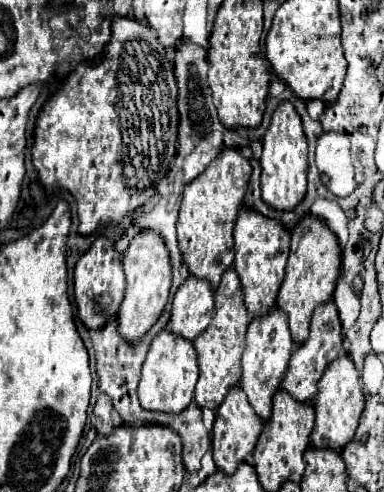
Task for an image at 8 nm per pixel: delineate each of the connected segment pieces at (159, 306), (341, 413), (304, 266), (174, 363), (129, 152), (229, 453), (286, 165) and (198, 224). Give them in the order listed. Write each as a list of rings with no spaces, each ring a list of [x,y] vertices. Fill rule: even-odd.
[[[142,231],[132,239],[128,251],[124,253],[122,265],[126,273],[126,293],[120,305],[120,313],[116,315],[118,333],[126,343],[136,343],[150,331],[150,327],[156,323],[166,307],[172,285],[170,255],[160,235],[156,235],[154,231]]]
[[[340,357],[330,363],[328,371],[318,383],[318,395],[314,399],[314,411],[316,411],[316,423],[312,431],[312,445],[320,449],[342,449],[348,445],[348,441],[354,441],[358,419],[364,409],[364,391],[362,383],[358,379],[358,371],[350,357]]]
[[[306,215],[292,231],[292,247],[286,265],[286,277],[276,301],[280,311],[288,315],[290,333],[298,345],[304,339],[308,339],[312,311],[318,305],[328,303],[332,299],[336,281],[340,277],[340,263],[342,263],[342,253],[336,235],[326,227],[324,221],[316,219],[314,215]]]
[[[162,331],[154,337],[146,361],[142,365],[142,379],[138,385],[138,399],[146,411],[160,413],[182,413],[194,399],[194,387],[198,379],[196,351],[190,341],[174,335],[172,331]]]
[[[114,19],[112,37],[100,59],[80,63],[60,91],[42,107],[34,129],[32,163],[46,195],[52,195],[56,189],[74,195],[80,219],[78,235],[90,235],[106,223],[120,225],[126,215],[154,197],[156,183],[168,173],[176,153],[176,95],[174,67],[168,61],[166,49],[156,39],[156,33],[136,19]]]
[[[240,385],[232,387],[224,399],[224,403],[216,409],[216,421],[214,421],[214,441],[212,441],[212,453],[216,467],[228,475],[236,473],[236,467],[246,461],[246,457],[252,453],[252,447],[256,445],[256,439],[260,437],[264,421],[254,413],[250,407],[244,391]]]
[[[284,101],[272,115],[270,127],[264,135],[264,153],[260,159],[262,165],[262,199],[278,209],[292,211],[296,203],[300,203],[306,195],[306,169],[308,169],[308,143],[302,131],[302,121],[292,107],[292,103]]]
[[[224,149],[206,167],[206,171],[184,189],[184,199],[178,215],[178,247],[190,273],[198,279],[206,279],[212,291],[216,291],[224,271],[230,269],[234,261],[232,231],[236,215],[244,205],[250,175],[252,167],[248,159],[242,157],[242,153],[238,149]]]

